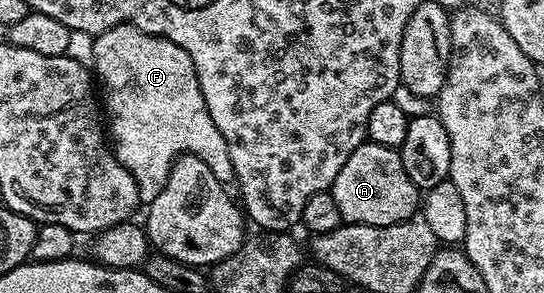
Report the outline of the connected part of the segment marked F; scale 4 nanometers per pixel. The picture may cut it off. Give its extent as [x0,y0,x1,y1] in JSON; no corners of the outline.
[91,24,235,205]

